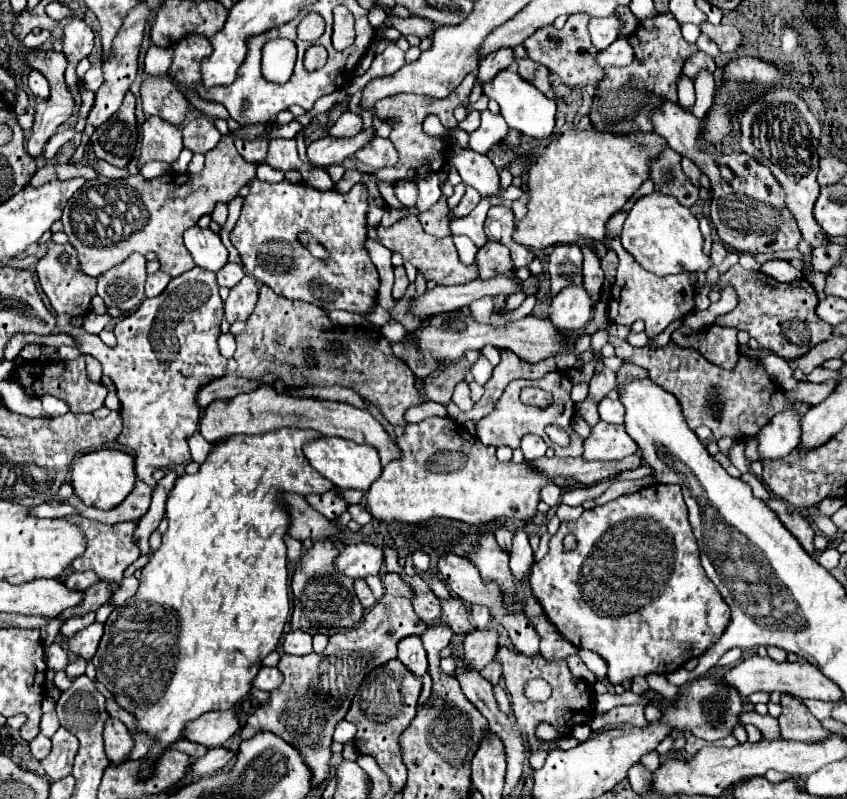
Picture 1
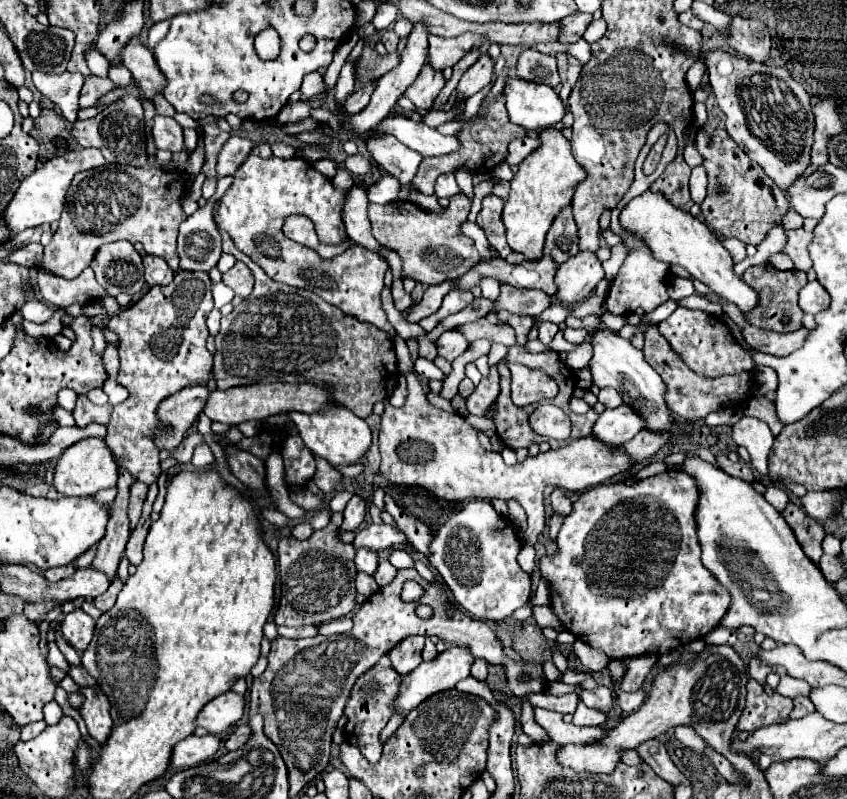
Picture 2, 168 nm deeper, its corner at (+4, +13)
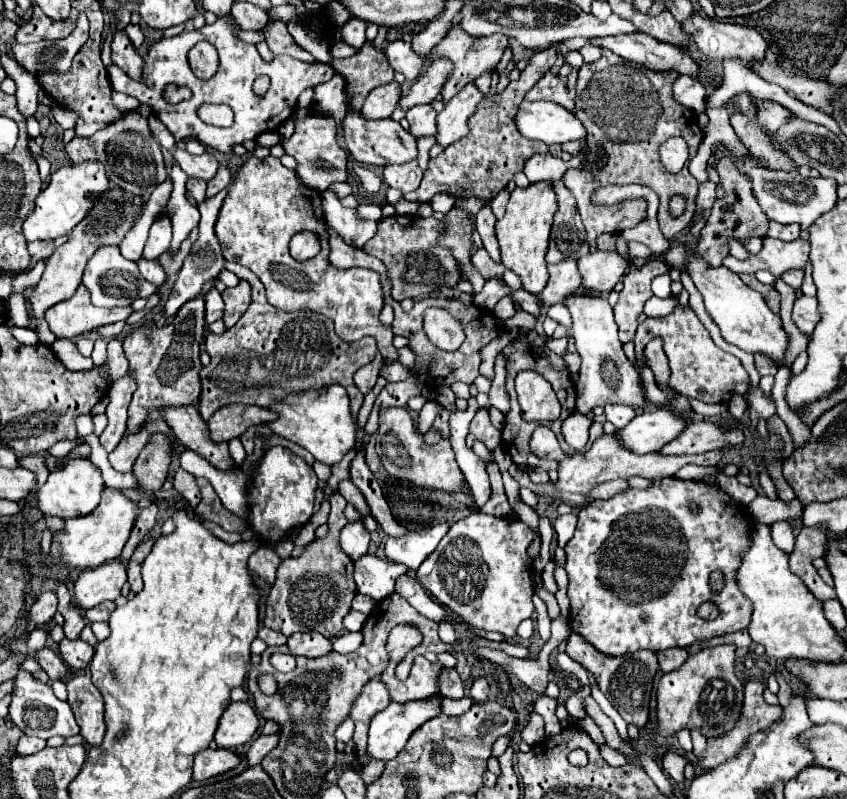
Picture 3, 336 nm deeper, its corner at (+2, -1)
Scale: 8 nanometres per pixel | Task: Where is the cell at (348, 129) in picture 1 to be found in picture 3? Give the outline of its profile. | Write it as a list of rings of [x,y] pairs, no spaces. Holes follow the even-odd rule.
[[[388,82],[384,86],[374,88],[362,108],[362,116],[368,120],[378,120],[378,118],[390,118],[390,114],[396,110],[398,100],[402,96],[402,84],[398,82]]]

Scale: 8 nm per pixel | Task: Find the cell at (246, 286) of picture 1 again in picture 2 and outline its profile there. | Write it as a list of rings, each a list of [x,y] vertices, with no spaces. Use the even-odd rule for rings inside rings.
[[[236,262],[236,264],[222,276],[222,282],[234,290],[232,306],[238,306],[238,304],[252,292],[254,276],[252,276],[252,272],[250,272],[250,268],[248,268],[246,264]]]

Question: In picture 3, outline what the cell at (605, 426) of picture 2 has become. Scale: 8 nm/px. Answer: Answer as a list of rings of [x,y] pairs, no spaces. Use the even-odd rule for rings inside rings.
[[[656,408],[636,414],[624,430],[618,430],[618,434],[622,444],[630,446],[632,452],[648,454],[662,450],[668,442],[678,438],[690,422],[692,418],[688,416],[674,414],[668,408]]]

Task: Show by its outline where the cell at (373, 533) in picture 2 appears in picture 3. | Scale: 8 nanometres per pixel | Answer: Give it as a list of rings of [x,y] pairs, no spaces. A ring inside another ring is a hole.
[[[448,522],[420,526],[416,530],[406,532],[400,538],[388,538],[384,546],[384,554],[392,562],[400,562],[412,570],[416,570],[438,546],[444,534],[450,530]]]

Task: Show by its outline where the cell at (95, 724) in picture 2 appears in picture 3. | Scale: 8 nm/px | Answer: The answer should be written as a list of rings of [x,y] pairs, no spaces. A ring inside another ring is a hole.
[[[76,674],[66,682],[68,686],[68,704],[80,726],[80,734],[90,746],[98,746],[104,738],[104,700],[100,690],[92,684],[90,674]]]

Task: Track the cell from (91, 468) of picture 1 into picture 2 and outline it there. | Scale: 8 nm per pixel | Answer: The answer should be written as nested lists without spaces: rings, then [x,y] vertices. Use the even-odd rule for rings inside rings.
[[[84,438],[74,446],[68,446],[54,470],[54,488],[66,496],[94,496],[98,490],[112,488],[118,482],[118,464],[114,454],[102,438]]]

